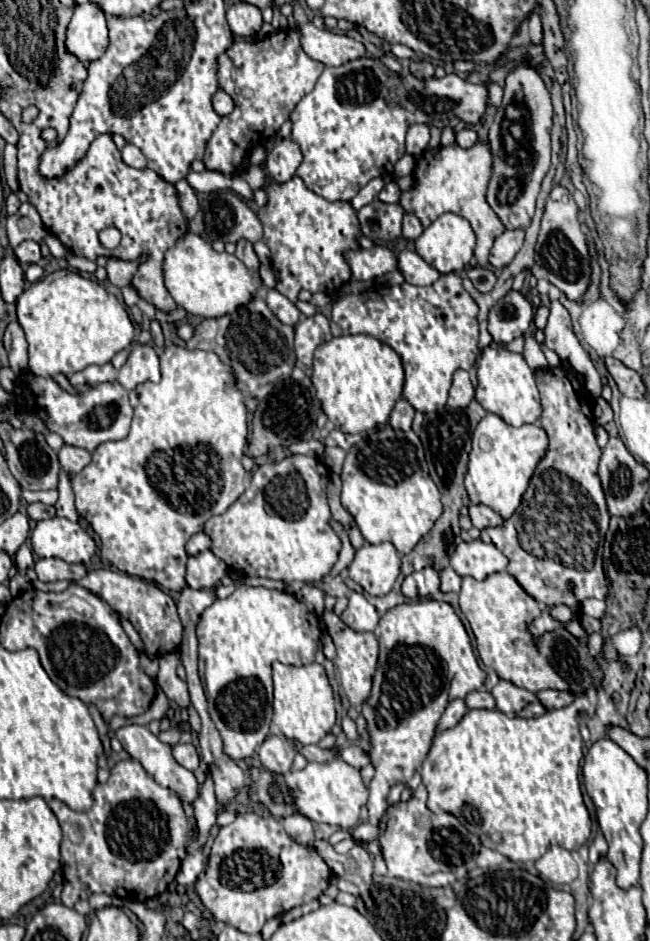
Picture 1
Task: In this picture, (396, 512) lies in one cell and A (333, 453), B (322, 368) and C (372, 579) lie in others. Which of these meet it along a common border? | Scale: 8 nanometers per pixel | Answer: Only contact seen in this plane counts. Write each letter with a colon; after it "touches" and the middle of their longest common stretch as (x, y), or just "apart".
A: touches (343, 464)
B: touches (374, 426)
C: touches (384, 542)

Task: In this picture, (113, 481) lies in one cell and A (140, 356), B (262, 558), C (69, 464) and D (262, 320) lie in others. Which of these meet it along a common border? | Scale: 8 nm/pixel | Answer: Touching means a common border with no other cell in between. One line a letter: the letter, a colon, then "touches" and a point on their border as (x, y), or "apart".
A: touches (150, 380)
B: touches (222, 512)
C: touches (85, 467)
D: touches (222, 361)

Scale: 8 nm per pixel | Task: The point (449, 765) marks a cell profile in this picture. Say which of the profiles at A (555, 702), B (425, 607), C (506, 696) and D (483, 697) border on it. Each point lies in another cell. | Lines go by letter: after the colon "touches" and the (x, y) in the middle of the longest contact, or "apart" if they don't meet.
A: touches (561, 708)
B: touches (428, 751)
C: touches (504, 712)
D: touches (482, 708)

